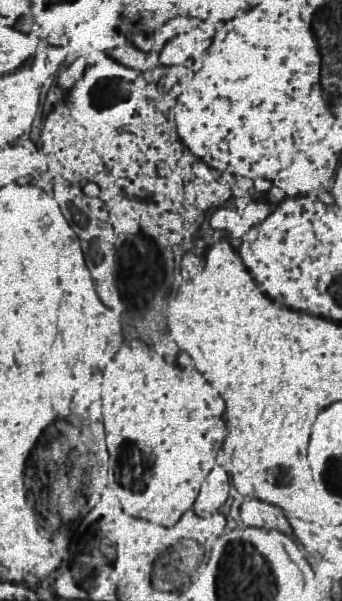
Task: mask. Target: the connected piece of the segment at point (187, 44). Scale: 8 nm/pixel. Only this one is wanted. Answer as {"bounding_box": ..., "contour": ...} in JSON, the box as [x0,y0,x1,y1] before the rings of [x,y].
{"bounding_box":[160,34,194,64],"contour":[[[178,34],[172,40],[168,40],[168,44],[164,44],[164,48],[160,50],[160,58],[164,60],[164,64],[182,64],[192,56],[192,52],[194,52],[192,34]]]}

